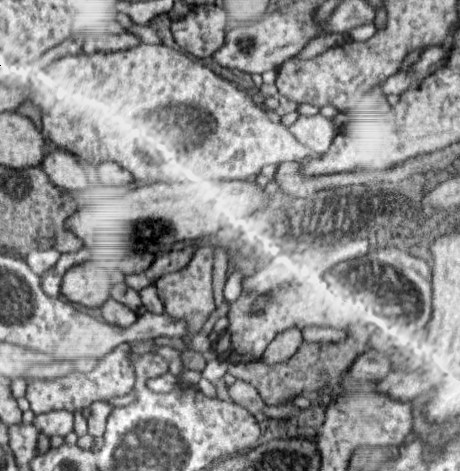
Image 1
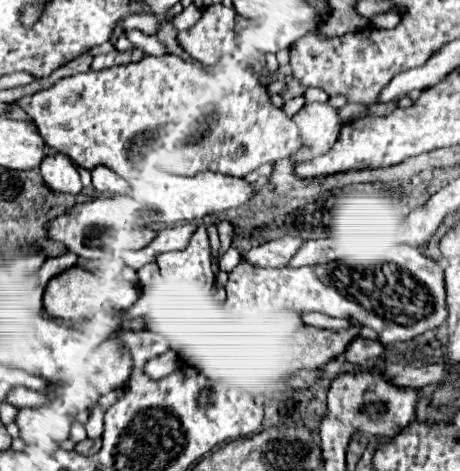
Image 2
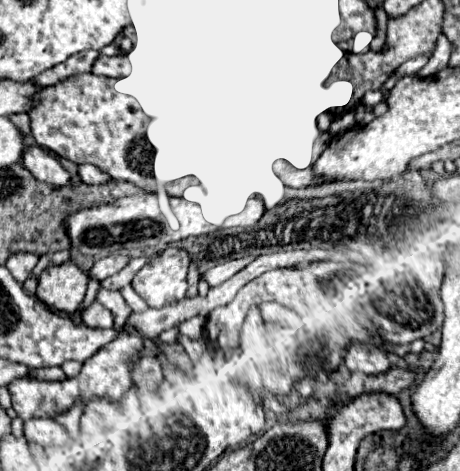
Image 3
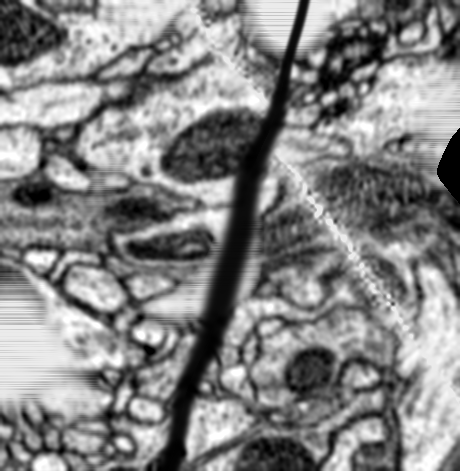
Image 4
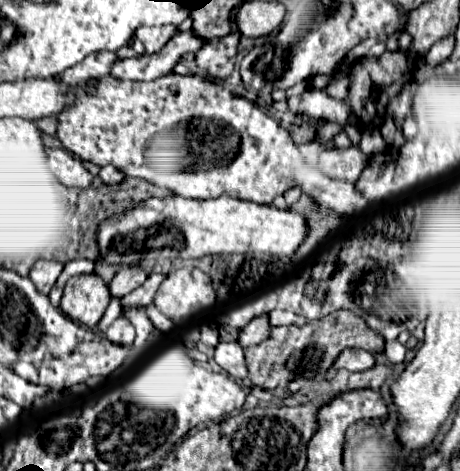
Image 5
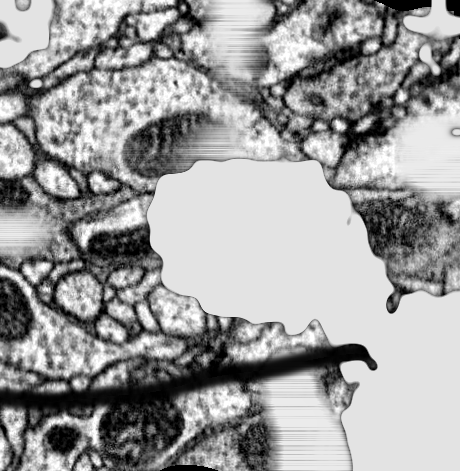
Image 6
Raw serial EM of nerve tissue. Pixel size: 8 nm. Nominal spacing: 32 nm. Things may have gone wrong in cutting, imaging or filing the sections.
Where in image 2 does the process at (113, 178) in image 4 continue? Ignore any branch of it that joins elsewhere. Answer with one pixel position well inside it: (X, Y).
(104, 180)

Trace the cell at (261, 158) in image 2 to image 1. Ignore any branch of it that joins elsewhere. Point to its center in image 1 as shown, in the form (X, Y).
(154, 116)

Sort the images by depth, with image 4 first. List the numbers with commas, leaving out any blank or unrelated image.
4, 5, 3, 6, 1, 2

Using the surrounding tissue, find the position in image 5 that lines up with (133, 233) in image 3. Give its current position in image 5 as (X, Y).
(154, 241)

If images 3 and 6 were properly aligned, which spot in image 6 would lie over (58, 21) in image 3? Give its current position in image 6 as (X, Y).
(65, 19)

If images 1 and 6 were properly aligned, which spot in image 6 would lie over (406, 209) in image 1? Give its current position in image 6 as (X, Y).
(415, 227)

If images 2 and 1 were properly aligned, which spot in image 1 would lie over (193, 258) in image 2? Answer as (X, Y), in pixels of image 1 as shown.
(195, 282)

